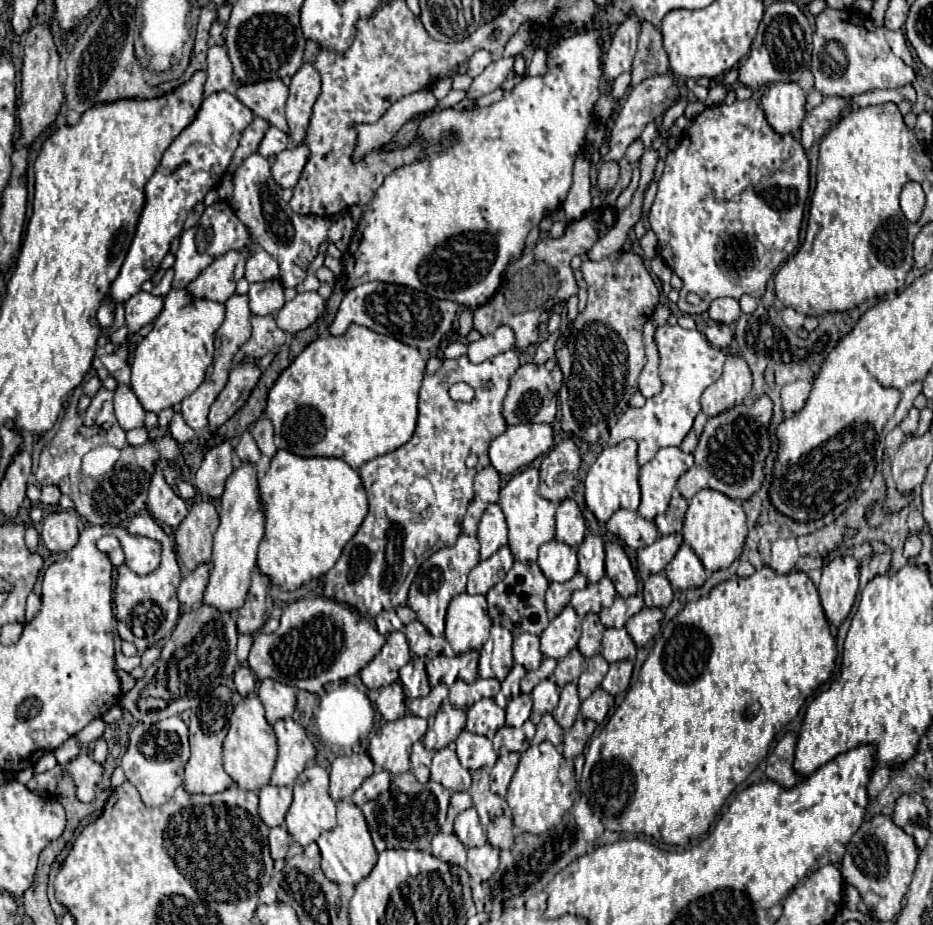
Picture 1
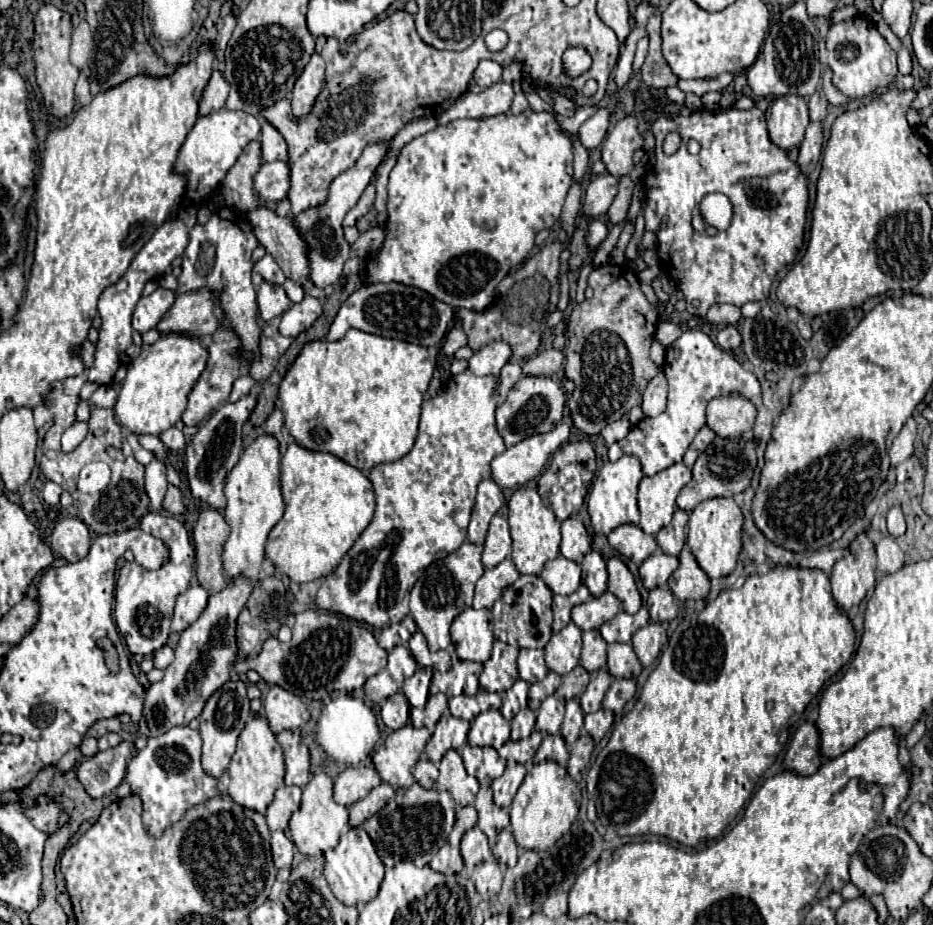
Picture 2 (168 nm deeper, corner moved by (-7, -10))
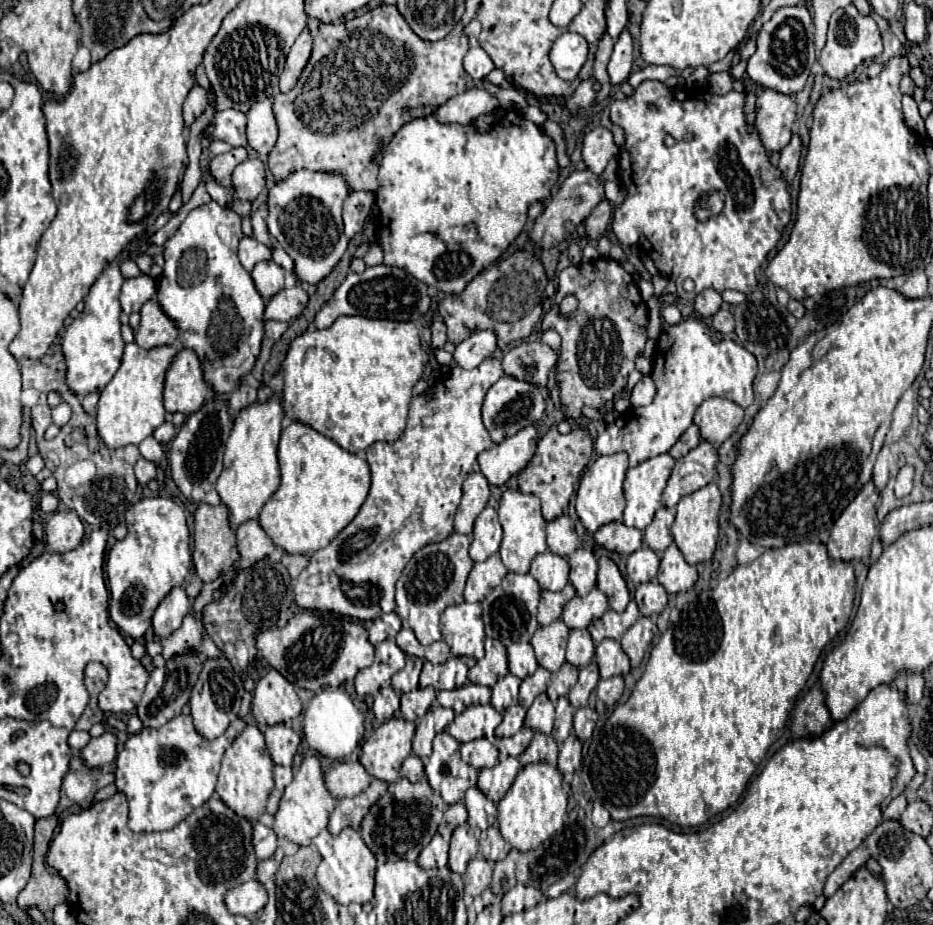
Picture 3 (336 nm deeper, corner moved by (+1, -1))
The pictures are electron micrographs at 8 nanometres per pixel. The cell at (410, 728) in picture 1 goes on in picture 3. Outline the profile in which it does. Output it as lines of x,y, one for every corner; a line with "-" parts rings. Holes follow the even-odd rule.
391,717
381,723
369,739
363,743
361,765
365,771
381,781
393,783
399,779
399,767
403,759
411,753
411,739
415,733
415,723
403,717

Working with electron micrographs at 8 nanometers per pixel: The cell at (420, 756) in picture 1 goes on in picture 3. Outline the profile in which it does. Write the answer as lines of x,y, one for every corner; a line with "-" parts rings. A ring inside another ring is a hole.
409,755
403,763
401,763
401,775
407,777
411,783
417,783
423,777
423,761
417,755

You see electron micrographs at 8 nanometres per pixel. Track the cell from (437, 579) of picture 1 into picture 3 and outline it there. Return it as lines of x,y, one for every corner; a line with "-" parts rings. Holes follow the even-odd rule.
451,533
441,543
425,545
411,557
397,581
397,615
403,621
407,619
407,625
413,629
421,645
431,645
441,639
441,613
445,611
445,607
463,601
463,587
473,567
473,561
469,557
469,545
471,537
461,533

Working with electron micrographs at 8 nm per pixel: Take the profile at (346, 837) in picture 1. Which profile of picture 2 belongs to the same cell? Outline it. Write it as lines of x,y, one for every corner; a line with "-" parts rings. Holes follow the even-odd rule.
351,826
347,832
343,832
339,846
329,850
325,858
325,878
339,902
355,906
357,902
367,902
377,896
379,884
383,880
383,864
363,826

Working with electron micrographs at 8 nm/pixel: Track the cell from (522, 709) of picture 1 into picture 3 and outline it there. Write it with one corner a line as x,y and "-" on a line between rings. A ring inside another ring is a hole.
513,703
505,713
503,713
503,721
497,727
495,735
497,737
511,737
515,735
521,727
523,727
523,719
525,719
525,709
519,703

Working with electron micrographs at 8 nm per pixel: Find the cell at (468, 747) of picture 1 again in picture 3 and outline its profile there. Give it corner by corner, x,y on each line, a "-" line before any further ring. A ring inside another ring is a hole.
475,739
461,745
461,757
475,769
493,767
497,763
497,747
487,739

